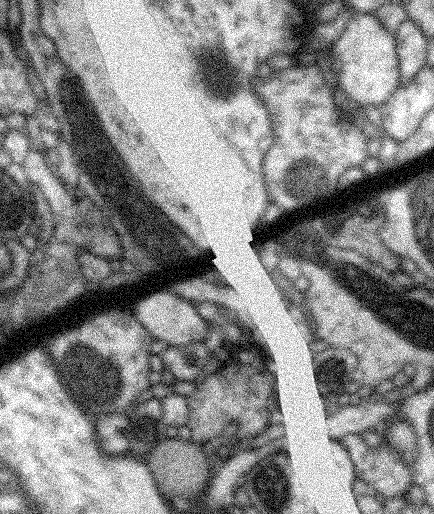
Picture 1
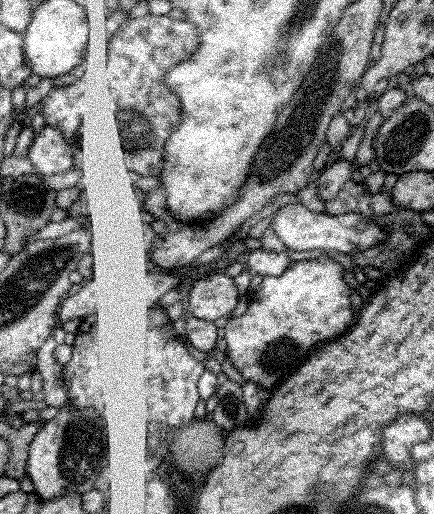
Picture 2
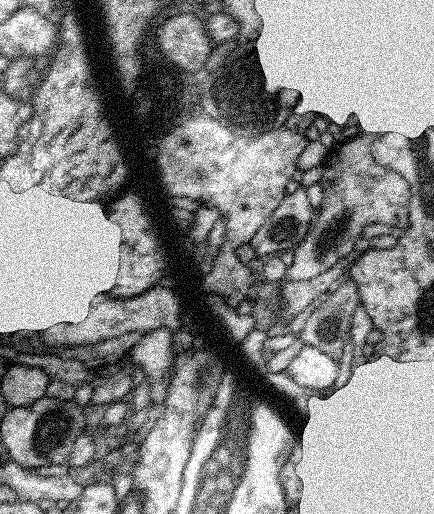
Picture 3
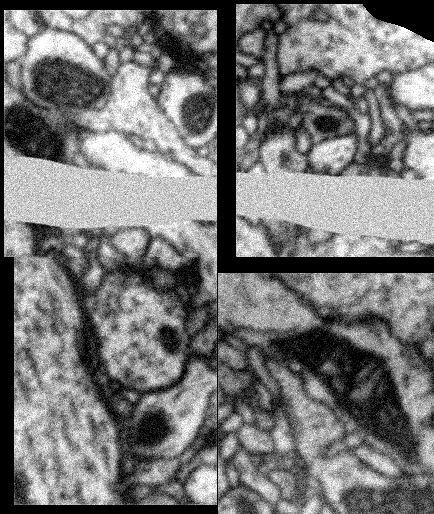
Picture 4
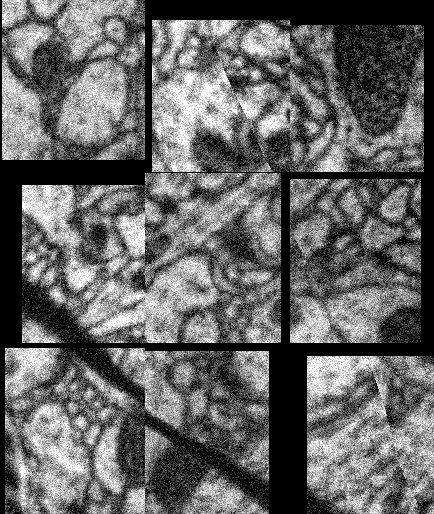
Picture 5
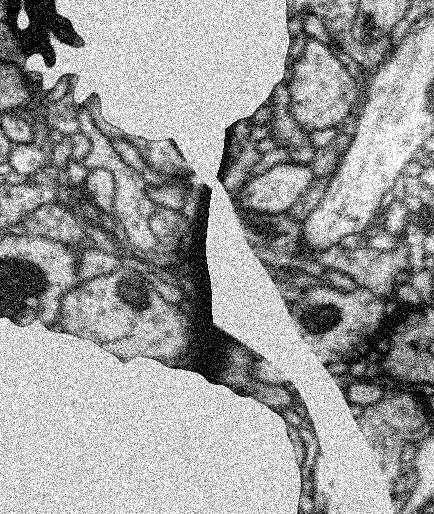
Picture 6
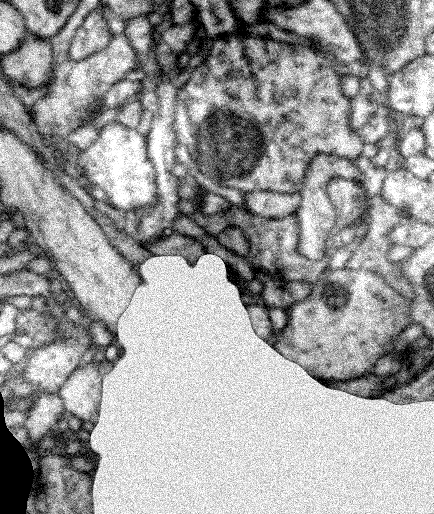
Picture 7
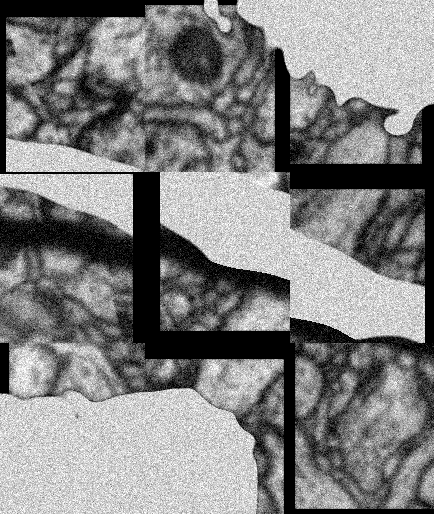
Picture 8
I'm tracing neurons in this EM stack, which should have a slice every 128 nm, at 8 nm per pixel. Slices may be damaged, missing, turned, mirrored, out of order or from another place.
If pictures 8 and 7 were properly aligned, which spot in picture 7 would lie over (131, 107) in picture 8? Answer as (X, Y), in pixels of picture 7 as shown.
(315, 168)

